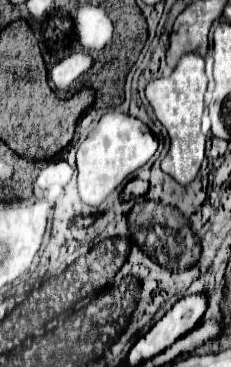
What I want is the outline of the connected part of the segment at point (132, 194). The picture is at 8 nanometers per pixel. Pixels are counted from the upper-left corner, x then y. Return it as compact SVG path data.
M133 178L129 182L127 182L127 186L125 186L125 190L123 190L121 198L123 198L123 200L131 200L131 198L138 198L145 195L148 189L148 181L141 180L141 178Z

